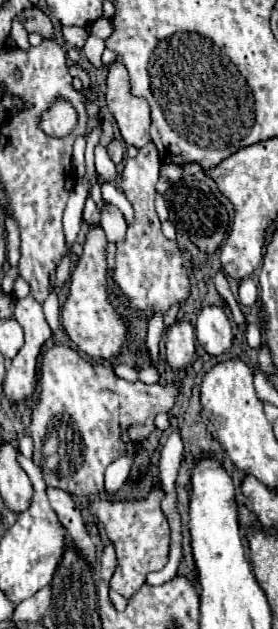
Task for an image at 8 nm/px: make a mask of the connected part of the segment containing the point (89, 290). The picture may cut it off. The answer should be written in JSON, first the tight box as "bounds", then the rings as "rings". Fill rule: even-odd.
{"bounds":[63,228,127,358],"rings":[[[91,228],[87,234],[83,256],[79,258],[79,264],[75,272],[71,274],[71,286],[69,286],[69,298],[63,306],[63,328],[67,336],[77,344],[79,350],[93,358],[113,358],[117,350],[121,350],[127,334],[125,322],[115,314],[111,302],[107,300],[107,272],[105,272],[105,232],[101,228]]]}

